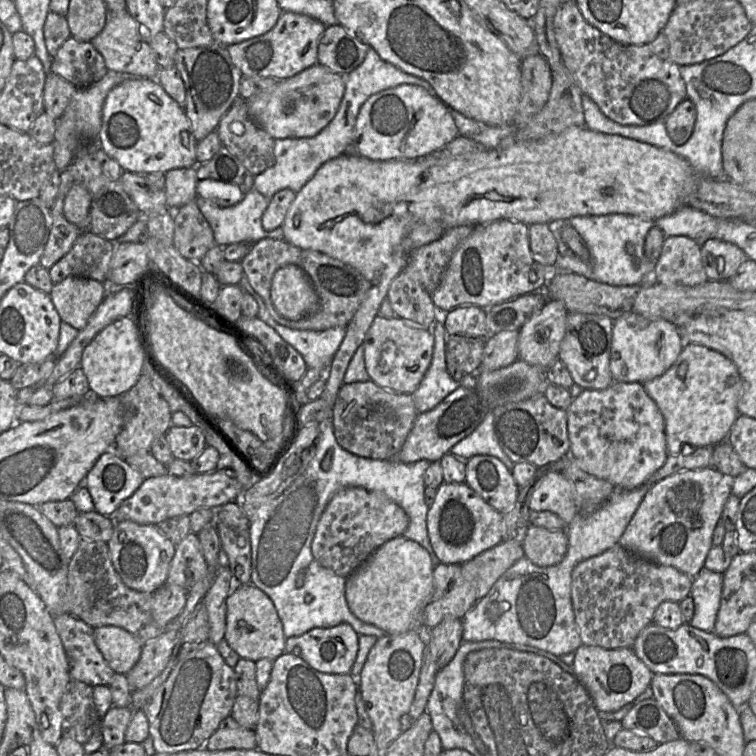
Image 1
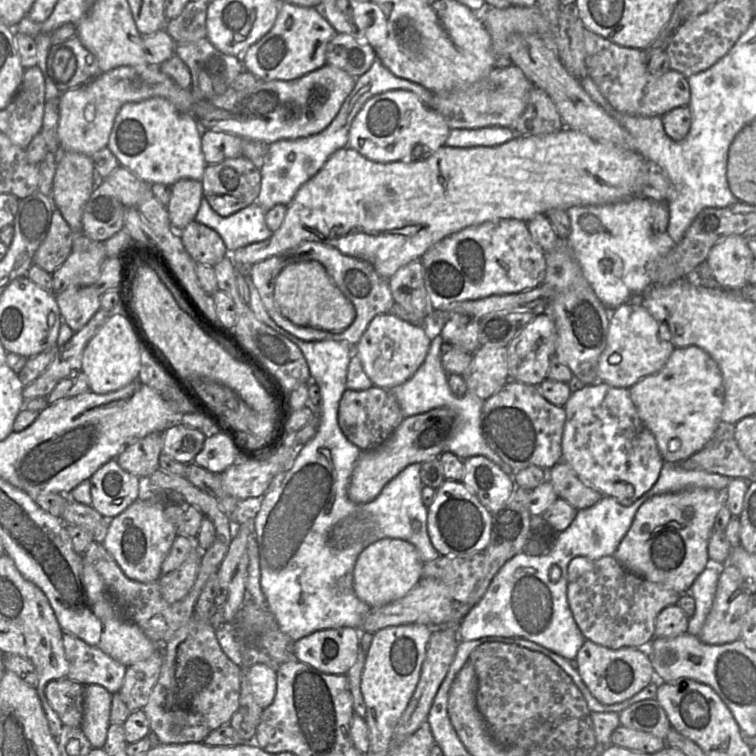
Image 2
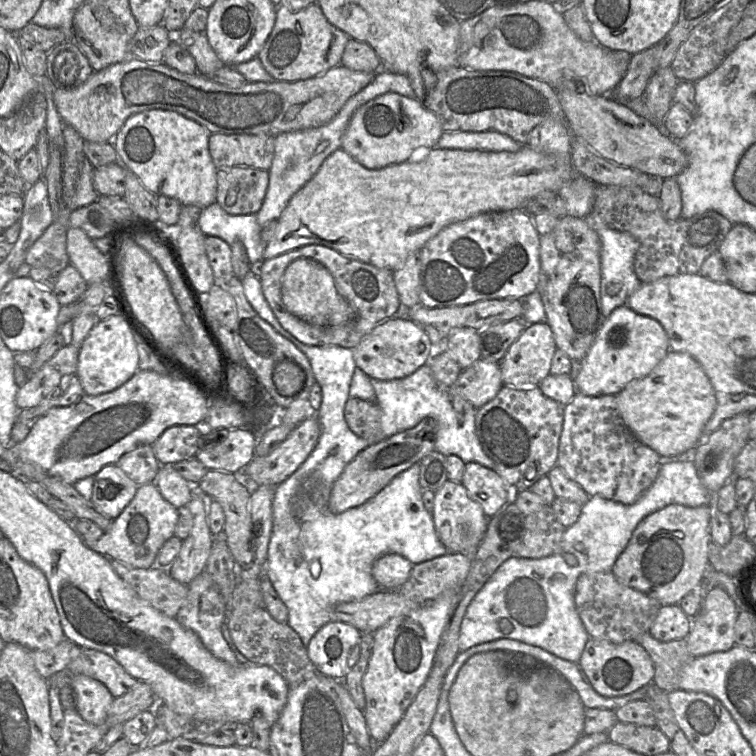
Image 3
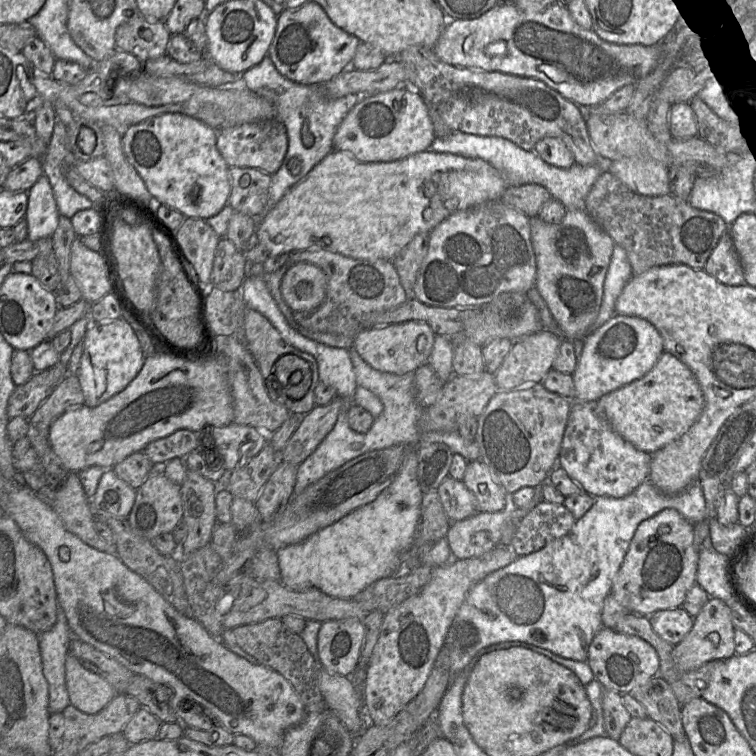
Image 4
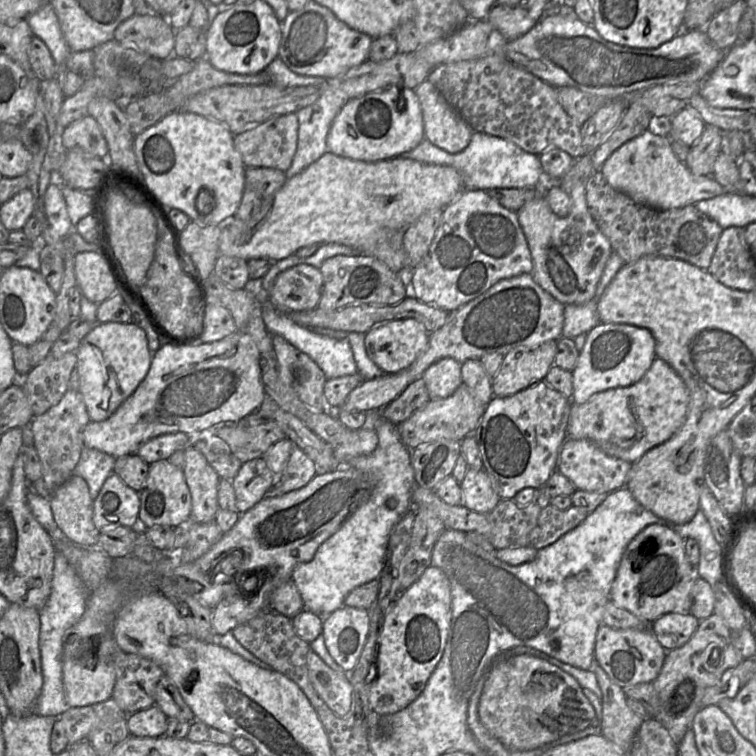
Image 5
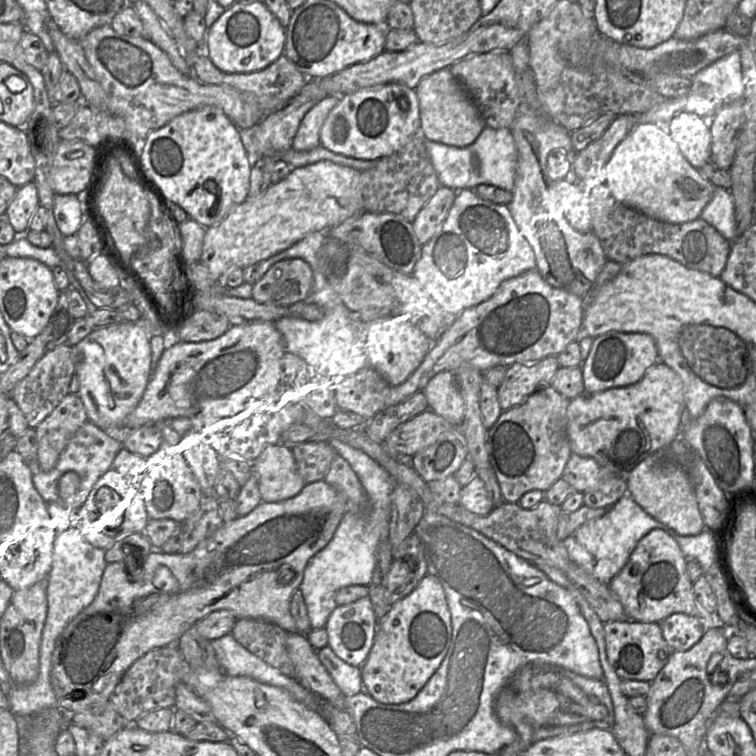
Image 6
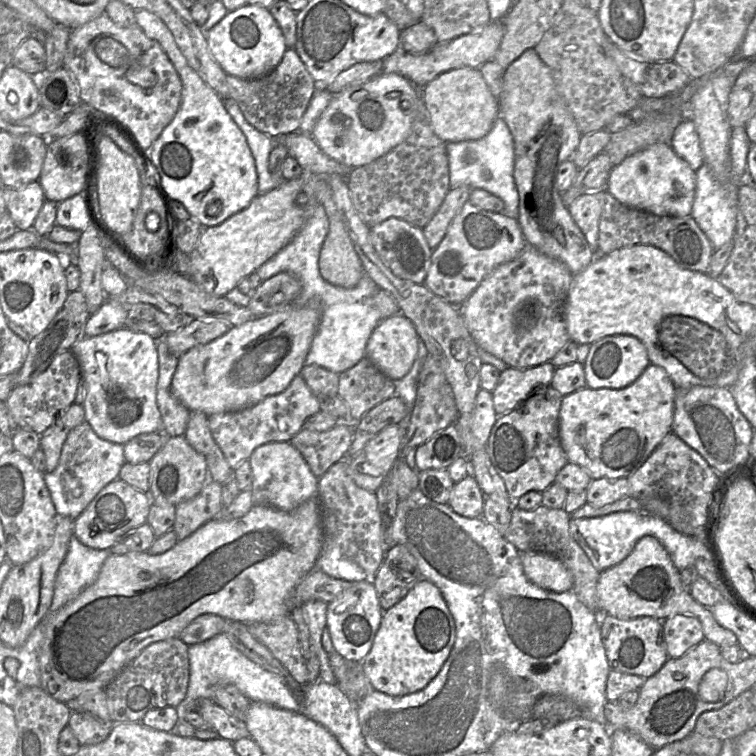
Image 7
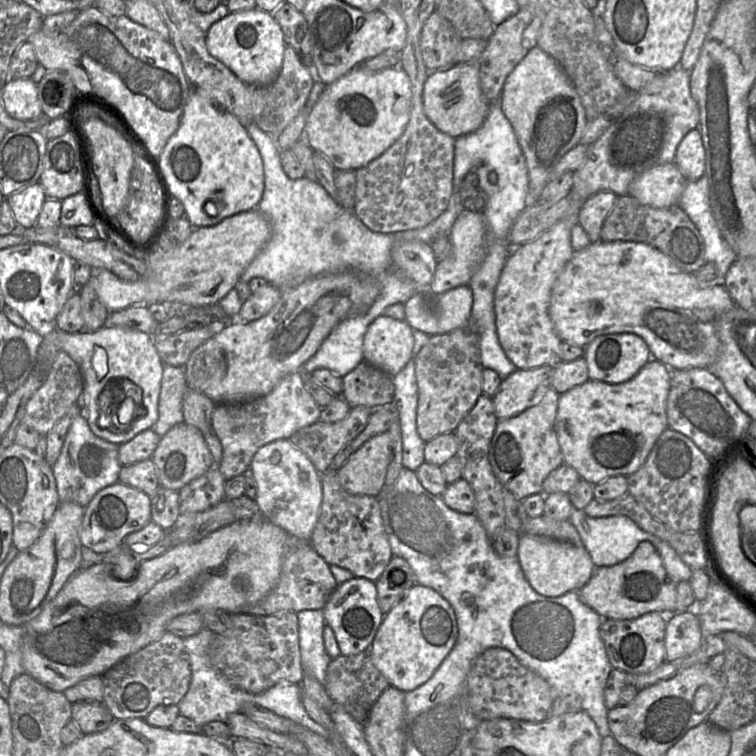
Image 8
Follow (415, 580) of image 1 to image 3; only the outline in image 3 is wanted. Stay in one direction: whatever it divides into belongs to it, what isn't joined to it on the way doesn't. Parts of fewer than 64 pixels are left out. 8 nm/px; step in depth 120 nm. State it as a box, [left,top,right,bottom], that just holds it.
[372,553,412,590]

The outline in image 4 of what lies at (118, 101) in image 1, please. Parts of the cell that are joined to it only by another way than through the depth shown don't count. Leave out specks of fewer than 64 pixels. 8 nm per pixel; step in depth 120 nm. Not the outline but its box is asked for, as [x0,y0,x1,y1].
[122,113,231,220]

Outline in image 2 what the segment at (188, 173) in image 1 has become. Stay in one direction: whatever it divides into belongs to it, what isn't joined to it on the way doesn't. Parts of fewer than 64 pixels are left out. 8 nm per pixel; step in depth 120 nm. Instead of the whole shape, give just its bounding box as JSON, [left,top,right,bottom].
[167,179,203,231]

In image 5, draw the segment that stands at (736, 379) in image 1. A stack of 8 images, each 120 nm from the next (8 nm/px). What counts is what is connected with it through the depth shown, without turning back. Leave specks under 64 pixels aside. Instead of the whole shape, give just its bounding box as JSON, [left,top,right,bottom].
[567,358,689,463]

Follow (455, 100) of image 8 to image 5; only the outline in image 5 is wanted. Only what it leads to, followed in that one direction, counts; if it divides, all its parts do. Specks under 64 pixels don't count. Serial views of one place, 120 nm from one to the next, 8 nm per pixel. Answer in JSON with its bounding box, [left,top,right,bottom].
[416,80,473,154]

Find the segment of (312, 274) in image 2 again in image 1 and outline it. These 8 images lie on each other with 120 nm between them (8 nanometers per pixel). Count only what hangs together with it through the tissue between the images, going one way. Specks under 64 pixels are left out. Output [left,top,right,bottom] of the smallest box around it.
[271,264,319,320]

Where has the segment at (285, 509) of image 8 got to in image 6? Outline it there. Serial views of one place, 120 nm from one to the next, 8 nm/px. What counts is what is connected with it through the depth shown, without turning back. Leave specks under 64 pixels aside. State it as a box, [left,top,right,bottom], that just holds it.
[252,442,307,502]

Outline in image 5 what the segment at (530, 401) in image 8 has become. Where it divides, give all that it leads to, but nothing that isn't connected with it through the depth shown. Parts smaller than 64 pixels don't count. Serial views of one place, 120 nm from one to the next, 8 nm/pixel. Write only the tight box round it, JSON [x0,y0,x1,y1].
[492,340,557,397]

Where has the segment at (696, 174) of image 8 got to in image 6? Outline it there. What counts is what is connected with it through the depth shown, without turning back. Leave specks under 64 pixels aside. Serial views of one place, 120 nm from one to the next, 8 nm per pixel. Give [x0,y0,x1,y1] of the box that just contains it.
[669,112,710,168]

